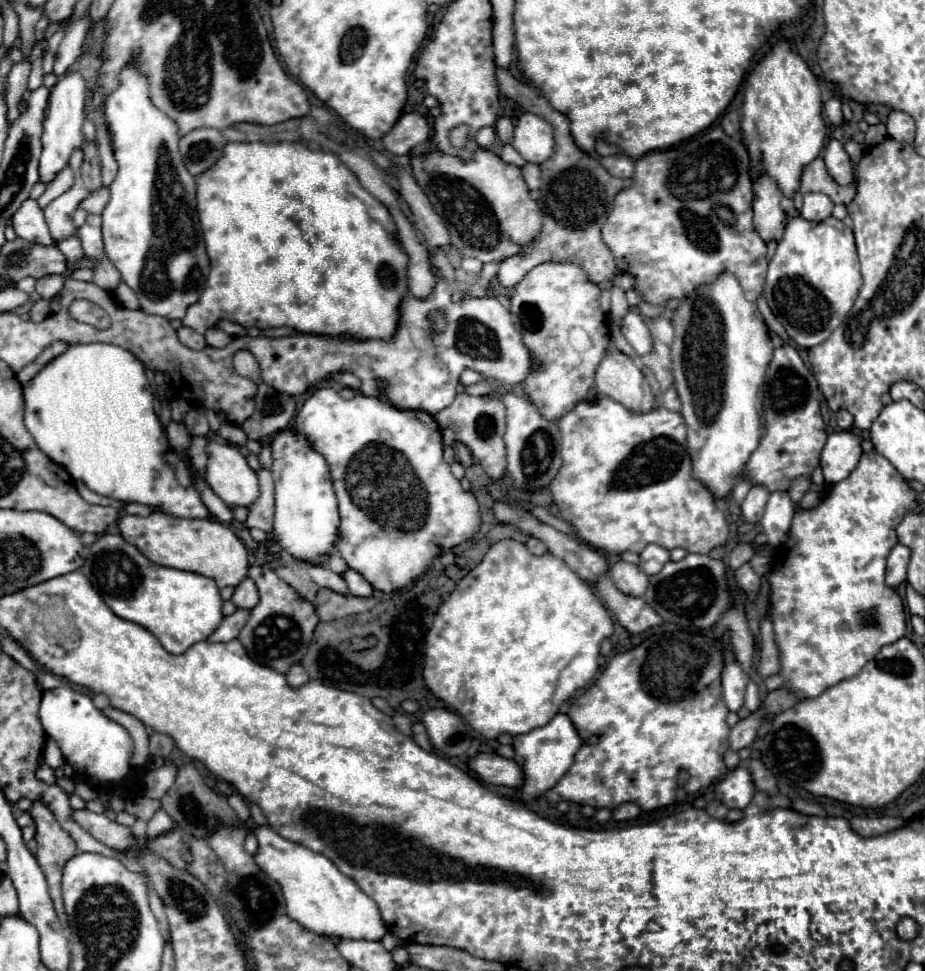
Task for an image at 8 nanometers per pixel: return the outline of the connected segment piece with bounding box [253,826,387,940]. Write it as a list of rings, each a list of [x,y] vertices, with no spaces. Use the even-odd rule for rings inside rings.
[[[257,826],[253,834],[259,842],[259,848],[253,858],[257,866],[281,886],[287,904],[287,914],[293,920],[301,922],[301,926],[313,930],[315,934],[331,938],[381,940],[385,936],[387,930],[381,922],[377,904],[349,876],[341,874],[329,858],[279,836],[269,826]]]

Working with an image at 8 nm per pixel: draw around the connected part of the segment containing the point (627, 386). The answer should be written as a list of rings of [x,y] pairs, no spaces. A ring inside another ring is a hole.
[[[609,348],[595,372],[597,396],[607,396],[629,410],[645,412],[657,406],[641,368],[623,352]],[[643,378],[643,388],[641,388]]]

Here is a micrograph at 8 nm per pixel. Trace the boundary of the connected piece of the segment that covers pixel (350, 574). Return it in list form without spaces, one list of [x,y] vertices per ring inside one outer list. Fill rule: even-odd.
[[[347,568],[341,576],[343,576],[343,580],[347,582],[351,594],[355,594],[355,596],[371,596],[371,594],[373,594],[373,586],[371,586],[357,570]]]

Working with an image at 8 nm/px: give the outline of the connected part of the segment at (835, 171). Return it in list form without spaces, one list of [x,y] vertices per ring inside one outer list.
[[[829,140],[823,152],[823,160],[825,160],[829,174],[839,186],[849,186],[853,182],[853,166],[839,140]]]

